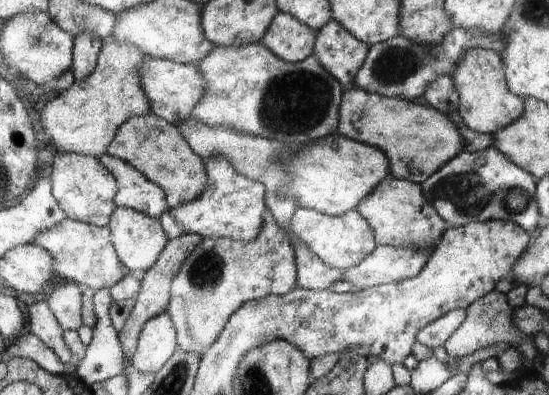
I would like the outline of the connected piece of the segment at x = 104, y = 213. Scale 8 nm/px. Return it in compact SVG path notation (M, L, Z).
M59 153L52 168L53 194L70 219L98 227L111 224L119 192L115 175L98 158L80 154Z

